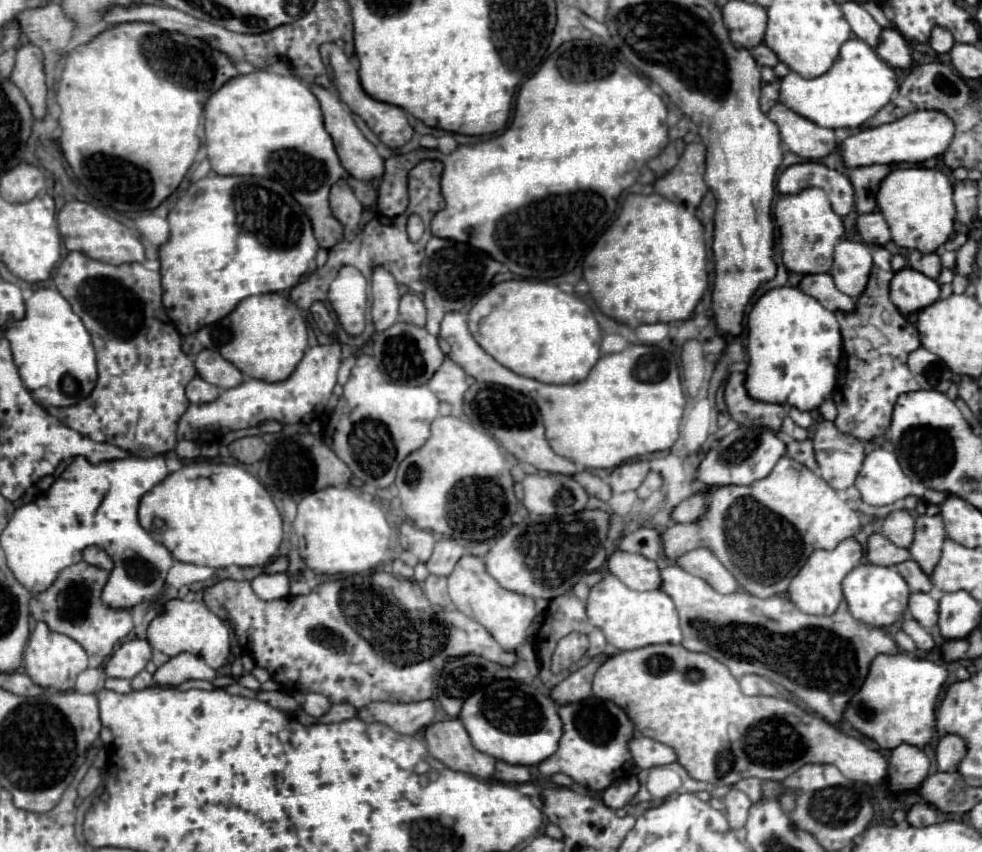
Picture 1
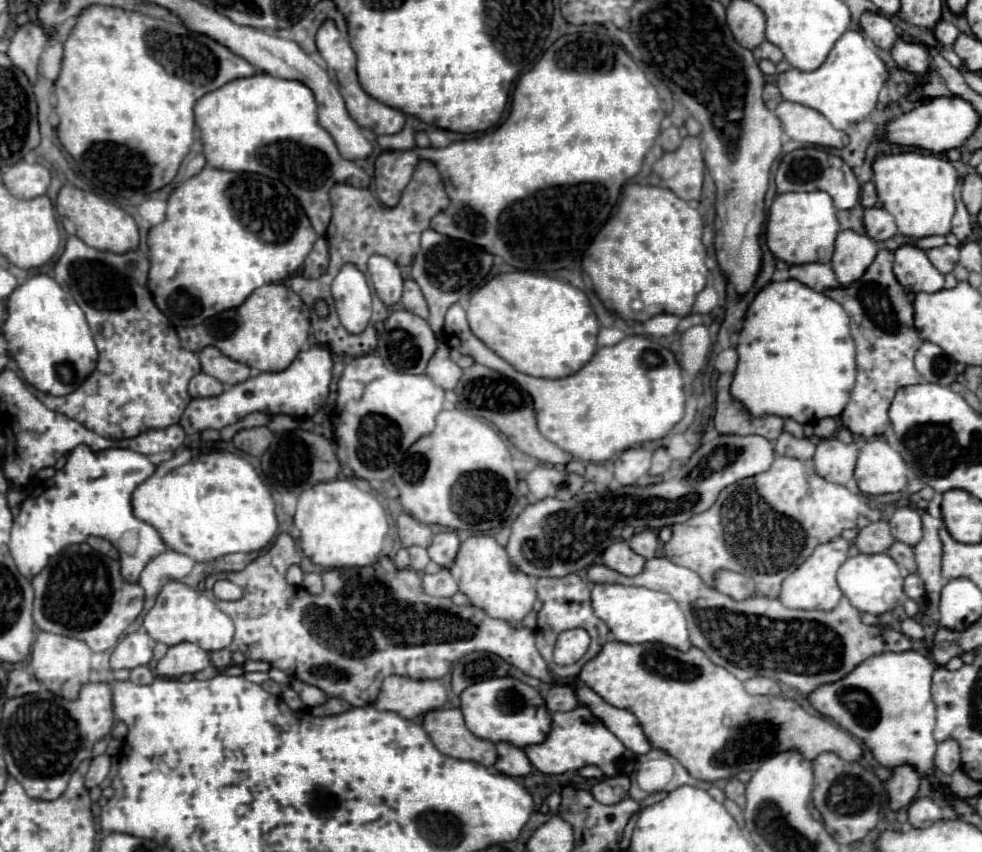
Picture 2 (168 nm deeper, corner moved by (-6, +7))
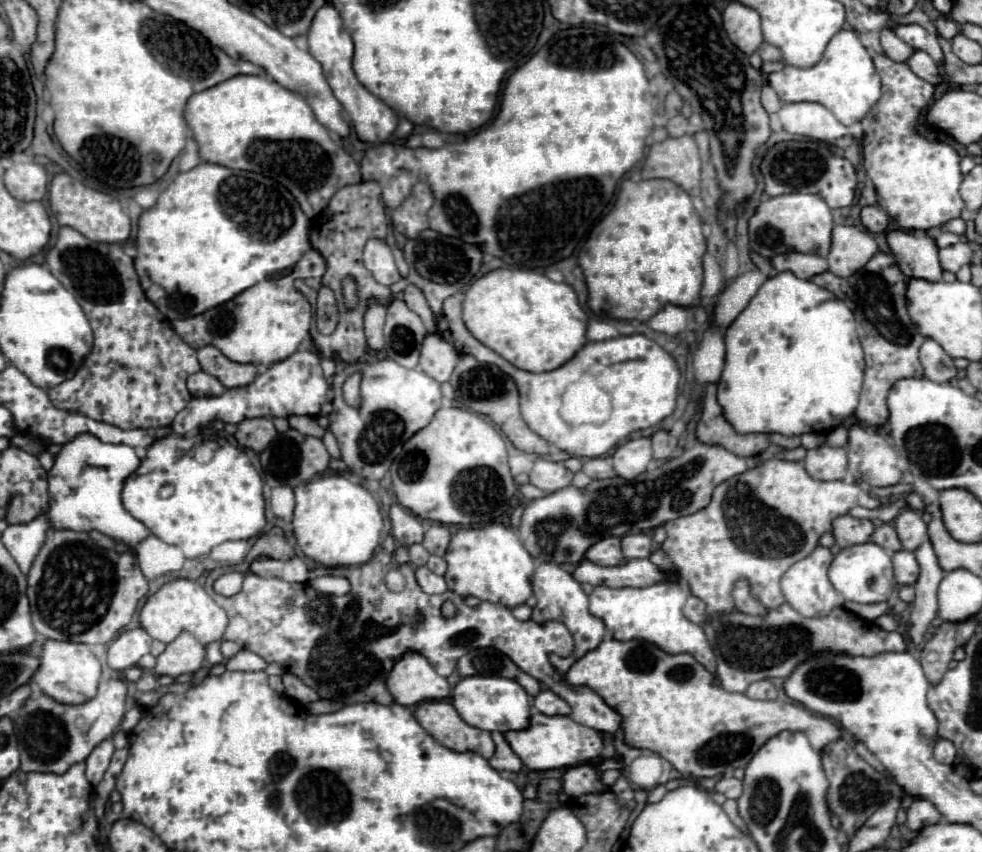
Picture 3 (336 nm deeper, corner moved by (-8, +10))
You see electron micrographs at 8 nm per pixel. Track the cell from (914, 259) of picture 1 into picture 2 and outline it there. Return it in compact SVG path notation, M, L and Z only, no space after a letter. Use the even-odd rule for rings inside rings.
M943 245L943 247L935 247L927 251L927 259L933 263L933 267L941 273L951 273L953 267L959 261L959 247L951 247L951 245Z

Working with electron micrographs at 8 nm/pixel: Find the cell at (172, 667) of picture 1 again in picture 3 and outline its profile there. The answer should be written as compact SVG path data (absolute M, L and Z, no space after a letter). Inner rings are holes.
M181 632L173 642L167 644L165 652L157 656L155 674L167 674L177 678L199 670L205 662L205 646L197 642L189 632Z

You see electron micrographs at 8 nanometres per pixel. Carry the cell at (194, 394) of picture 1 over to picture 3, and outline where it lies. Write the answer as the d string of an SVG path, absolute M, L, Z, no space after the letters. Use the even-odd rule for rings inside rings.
M197 372L197 374L191 374L187 378L187 388L191 392L191 396L197 396L197 398L207 398L207 396L221 396L225 392L225 386L215 378L215 376L209 376L205 372Z

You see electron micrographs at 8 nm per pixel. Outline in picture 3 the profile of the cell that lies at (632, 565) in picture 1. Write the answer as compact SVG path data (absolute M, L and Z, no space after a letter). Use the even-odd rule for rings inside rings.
M609 536L609 538L603 538L603 540L595 542L585 552L585 558L591 560L593 564L599 564L599 566L617 566L617 564L627 562L623 552L621 552L619 538L615 538L615 536Z

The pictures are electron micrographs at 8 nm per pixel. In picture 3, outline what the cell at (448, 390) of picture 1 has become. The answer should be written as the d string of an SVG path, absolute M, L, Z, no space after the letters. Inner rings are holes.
M425 334L419 368L435 378L437 382L447 382L451 378L451 372L459 360L459 352L455 346L447 340L443 340L439 334Z

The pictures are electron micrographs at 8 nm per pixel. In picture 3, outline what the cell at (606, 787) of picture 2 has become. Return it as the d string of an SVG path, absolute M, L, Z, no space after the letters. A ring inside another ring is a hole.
M577 764L565 770L563 774L563 792L569 798L579 798L583 794L605 792L607 786L599 780L599 772L591 764Z

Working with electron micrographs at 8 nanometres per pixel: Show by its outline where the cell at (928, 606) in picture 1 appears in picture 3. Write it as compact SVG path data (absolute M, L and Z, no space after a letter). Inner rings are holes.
M899 550L899 552L893 552L891 560L893 560L893 572L895 572L897 584L899 586L915 584L915 580L919 578L919 564L915 560L915 554L907 550Z

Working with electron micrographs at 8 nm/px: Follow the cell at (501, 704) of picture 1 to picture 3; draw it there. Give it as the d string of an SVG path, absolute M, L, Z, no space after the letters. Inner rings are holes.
M467 676L457 682L453 688L453 706L459 712L459 716L475 726L483 728L487 732L499 730L523 730L529 724L529 696L523 692L523 688L515 680L499 678L499 676Z

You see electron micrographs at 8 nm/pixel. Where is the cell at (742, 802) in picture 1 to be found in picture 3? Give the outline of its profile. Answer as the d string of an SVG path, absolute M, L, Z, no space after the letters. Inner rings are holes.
M721 778L717 784L715 784L715 790L721 792L725 798L739 798L741 796L741 780L737 778Z

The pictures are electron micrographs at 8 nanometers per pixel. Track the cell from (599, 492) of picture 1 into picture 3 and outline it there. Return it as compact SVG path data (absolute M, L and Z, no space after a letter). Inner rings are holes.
M589 458L583 464L583 472L587 476L591 476L593 480L607 480L607 478L615 476L615 472L611 468L611 458Z

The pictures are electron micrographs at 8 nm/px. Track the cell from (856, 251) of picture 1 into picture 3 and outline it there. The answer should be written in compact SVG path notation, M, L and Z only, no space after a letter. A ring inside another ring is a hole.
M835 226L831 238L833 244L827 256L829 272L843 278L863 268L863 264L867 264L867 260L871 260L871 256L877 252L877 242L873 236L855 226Z

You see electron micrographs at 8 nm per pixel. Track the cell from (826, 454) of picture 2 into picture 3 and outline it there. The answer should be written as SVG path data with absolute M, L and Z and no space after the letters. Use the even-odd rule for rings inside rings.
M819 446L815 450L809 450L803 462L805 462L805 470L815 480L843 480L847 474L845 448Z

